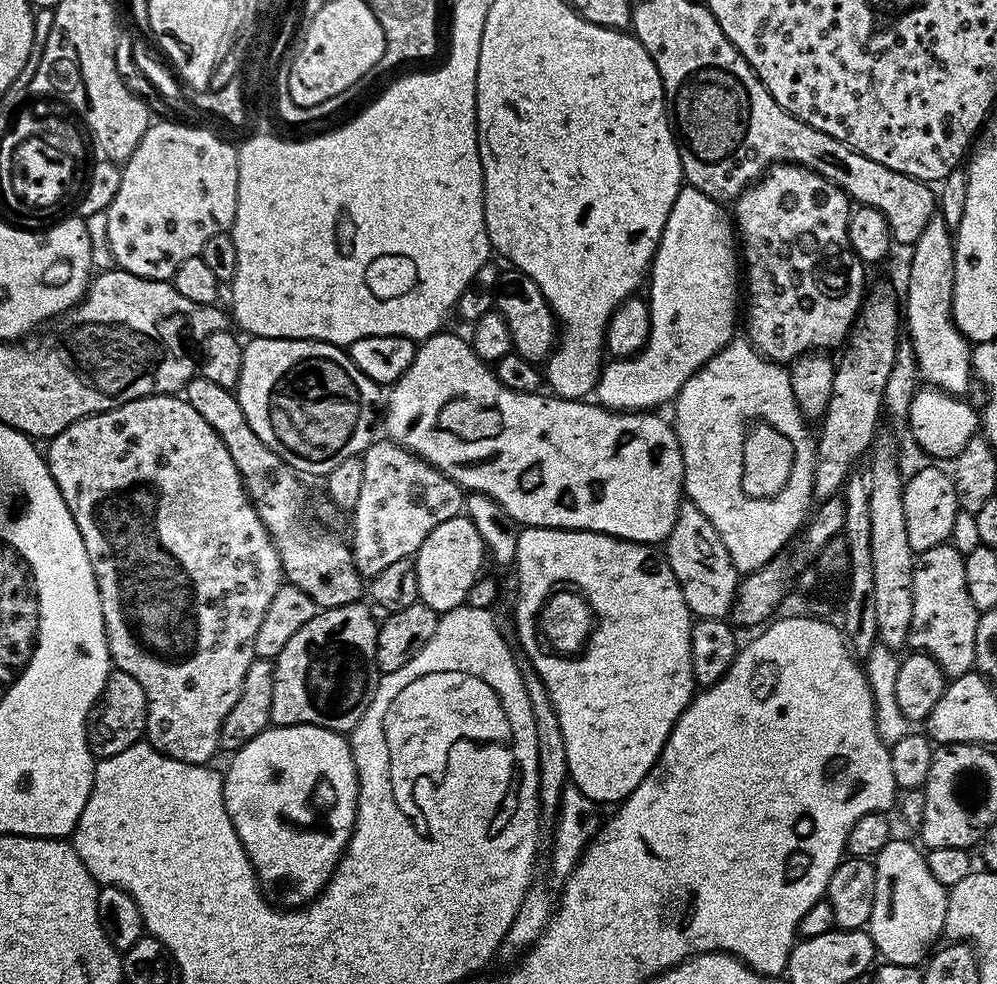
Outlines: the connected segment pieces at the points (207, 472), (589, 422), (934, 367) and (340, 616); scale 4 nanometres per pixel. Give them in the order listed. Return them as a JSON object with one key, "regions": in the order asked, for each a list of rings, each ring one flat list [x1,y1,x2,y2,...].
{"regions":[[[173,394,138,398,109,412,87,416,66,426,62,434,47,441,46,459,50,474,78,526,78,534,82,534,82,542,94,570,111,663,119,671,132,675,141,684,142,690,146,690,148,713,144,730,147,743,163,756,169,756,178,762,207,765,208,759,220,748,222,722,226,722,226,714,234,710,234,702,238,702,242,694,246,670,250,670,250,662,257,659,254,638,258,638,258,626,262,626,262,618,266,618,266,610,282,583,279,554,272,545,272,538,263,522,258,518,255,504,248,499,244,483,240,481,240,475,234,466,234,458,230,458,230,450,226,450,222,438,218,438,210,422,206,422,206,418,202,418,194,406]],[[441,330,436,333,435,336,428,337,427,340,423,341,416,349,416,357,414,362,410,366,410,370,406,370,406,374,402,374,402,378,396,381,395,384,391,385,389,394,386,396,386,411,382,416,382,428,386,431,387,439,393,440,394,443,400,444,407,452,412,452,415,456,420,456,426,461,430,466,434,466,442,474,446,474,452,479,455,484,460,485,461,488,467,490,468,492,481,492,486,494,490,498,494,498,502,506,502,510,506,510,506,514,510,514,510,518,514,518,517,524,521,526,527,526,530,528,566,528,569,530,575,530,577,532,601,532,607,536,617,536,620,540,632,540,636,544,650,544,653,546,660,546,667,541,670,530,674,530,674,522,678,518,678,510,682,503,682,497,685,495,684,490,684,463,682,462,682,450,680,449,680,443,676,437,675,427,671,423,668,424,663,420,662,417,656,416,660,414,653,414,651,411,645,410,642,412,613,412,610,408,601,408,599,403,591,402,592,404,584,404,583,399,578,400,562,400,559,396,555,394,541,394,540,392,535,392,534,394,518,394,514,390,510,390,506,386,502,386,502,382,498,377,496,377,495,371,485,361,478,358,478,354,474,351,471,343,467,339,464,340,460,336,455,336,454,333,448,332,449,330]],[[932,216,930,222,926,222,926,230,922,230,922,238,918,238,916,244,911,245,912,261,908,264,908,300,903,301,902,316,906,321,906,336,913,344,914,354,917,356,919,375,929,380,936,388,949,392,952,396,960,396,968,388,968,379,973,379,972,348,969,341,958,330,958,326,952,321,952,283,954,282,954,232,947,222,939,216]],[[357,602,317,611,316,616,310,618,294,638,290,638,290,642,282,646,282,654,278,654,274,661,274,703,270,705,275,727,309,724,331,732,350,734,362,722,362,714,366,714,382,675,374,658,378,620,372,617,373,609,365,604]]]}

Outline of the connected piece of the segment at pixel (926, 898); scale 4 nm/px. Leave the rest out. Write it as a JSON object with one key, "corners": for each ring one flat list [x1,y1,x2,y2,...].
{"corners":[[892,838,876,854,874,907,868,923,877,953,887,963,904,967,915,967,927,957,928,943,943,931,948,904,947,887,930,874,925,853,913,844]]}

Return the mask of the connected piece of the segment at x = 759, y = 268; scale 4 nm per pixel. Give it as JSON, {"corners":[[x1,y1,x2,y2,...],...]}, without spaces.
{"corners":[[781,162,771,165,755,184,745,188,743,194,736,197,734,207,736,207,736,212,734,208,734,228,738,233,738,248,742,253,742,272,746,277,746,284,748,280,748,332,746,336,752,341,752,347,760,355,777,362,791,362,797,356,803,356,805,352,832,350,828,348,836,348,840,343,841,347,853,331,854,321,857,319,866,295,866,283,864,284,866,268,854,254,848,237,848,213,850,211,848,195,826,178,810,171,809,168]]}

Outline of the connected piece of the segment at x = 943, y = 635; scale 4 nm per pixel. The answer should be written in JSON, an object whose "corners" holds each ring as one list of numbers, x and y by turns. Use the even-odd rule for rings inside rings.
{"corners":[[949,542,919,553,912,565,914,614,910,618,907,647,934,658,948,678,973,671,976,662,974,638,980,613,970,602,970,590,966,590,964,558,965,553]]}

